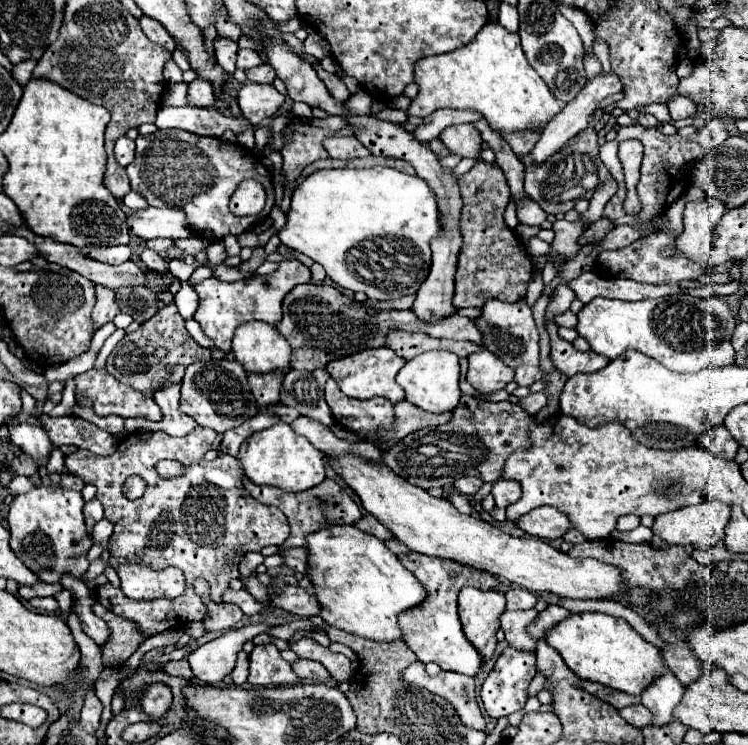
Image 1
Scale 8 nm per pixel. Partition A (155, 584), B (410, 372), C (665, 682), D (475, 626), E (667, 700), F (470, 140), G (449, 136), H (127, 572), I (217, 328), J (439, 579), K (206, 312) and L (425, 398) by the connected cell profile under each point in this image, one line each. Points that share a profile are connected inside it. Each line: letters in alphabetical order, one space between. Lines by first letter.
A H
B L
C E
D
F G
I K
J

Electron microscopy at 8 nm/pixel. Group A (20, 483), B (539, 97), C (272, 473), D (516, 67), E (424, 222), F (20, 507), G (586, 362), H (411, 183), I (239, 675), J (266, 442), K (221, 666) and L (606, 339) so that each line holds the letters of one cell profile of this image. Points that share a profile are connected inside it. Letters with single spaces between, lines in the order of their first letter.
A
B D
C J
E H
F
G
I
K
L

